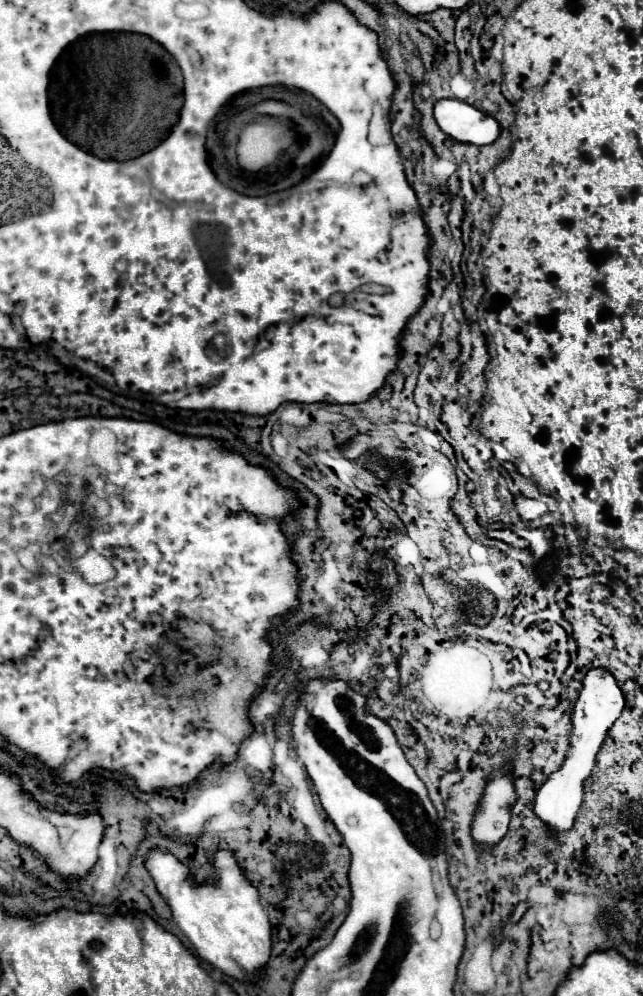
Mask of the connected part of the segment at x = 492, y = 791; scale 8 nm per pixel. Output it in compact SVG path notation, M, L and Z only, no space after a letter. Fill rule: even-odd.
M509 770L493 776L485 786L485 796L481 798L479 810L471 824L471 834L477 844L495 846L507 832L509 826L509 806L515 804L513 776Z

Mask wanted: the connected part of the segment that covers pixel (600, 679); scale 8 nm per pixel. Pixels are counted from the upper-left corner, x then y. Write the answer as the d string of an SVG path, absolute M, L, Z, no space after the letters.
M593 668L583 678L583 688L579 694L579 700L575 704L573 712L573 734L571 734L571 748L569 754L561 766L561 770L553 772L549 780L539 788L535 798L535 814L549 826L551 832L563 832L569 830L575 822L575 816L583 802L583 782L591 776L595 756L599 746L605 740L607 730L613 726L613 722L619 718L619 714L625 708L625 698L621 688L617 686L615 678L599 668Z

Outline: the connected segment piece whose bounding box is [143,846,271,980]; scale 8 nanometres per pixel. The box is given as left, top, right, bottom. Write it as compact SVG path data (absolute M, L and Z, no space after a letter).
M159 846L149 850L143 864L155 880L157 892L169 904L177 926L203 960L237 980L251 978L267 962L271 954L271 924L257 888L239 866L233 850L217 850L213 854L211 864L217 872L217 882L195 882L191 868Z

